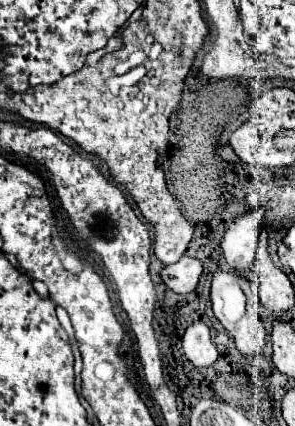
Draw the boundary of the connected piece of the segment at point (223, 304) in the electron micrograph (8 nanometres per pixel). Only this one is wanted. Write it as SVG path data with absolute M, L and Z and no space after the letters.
M216 271L214 279L212 279L210 299L212 299L212 309L214 309L216 319L224 325L228 335L234 337L238 351L242 355L250 355L250 357L262 353L264 345L266 345L266 329L260 321L256 287L246 277L240 277L232 271Z

